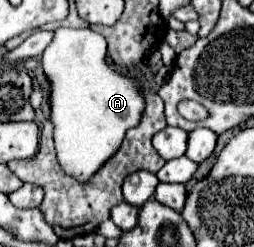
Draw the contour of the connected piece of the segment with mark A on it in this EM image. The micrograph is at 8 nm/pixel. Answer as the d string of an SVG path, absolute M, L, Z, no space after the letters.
M58 28L52 42L42 54L42 70L52 84L50 104L54 122L54 142L58 152L58 162L66 174L86 182L90 176L118 150L128 128L140 122L144 110L144 98L140 94L140 82L126 78L110 64L106 64L106 40L90 28Z

